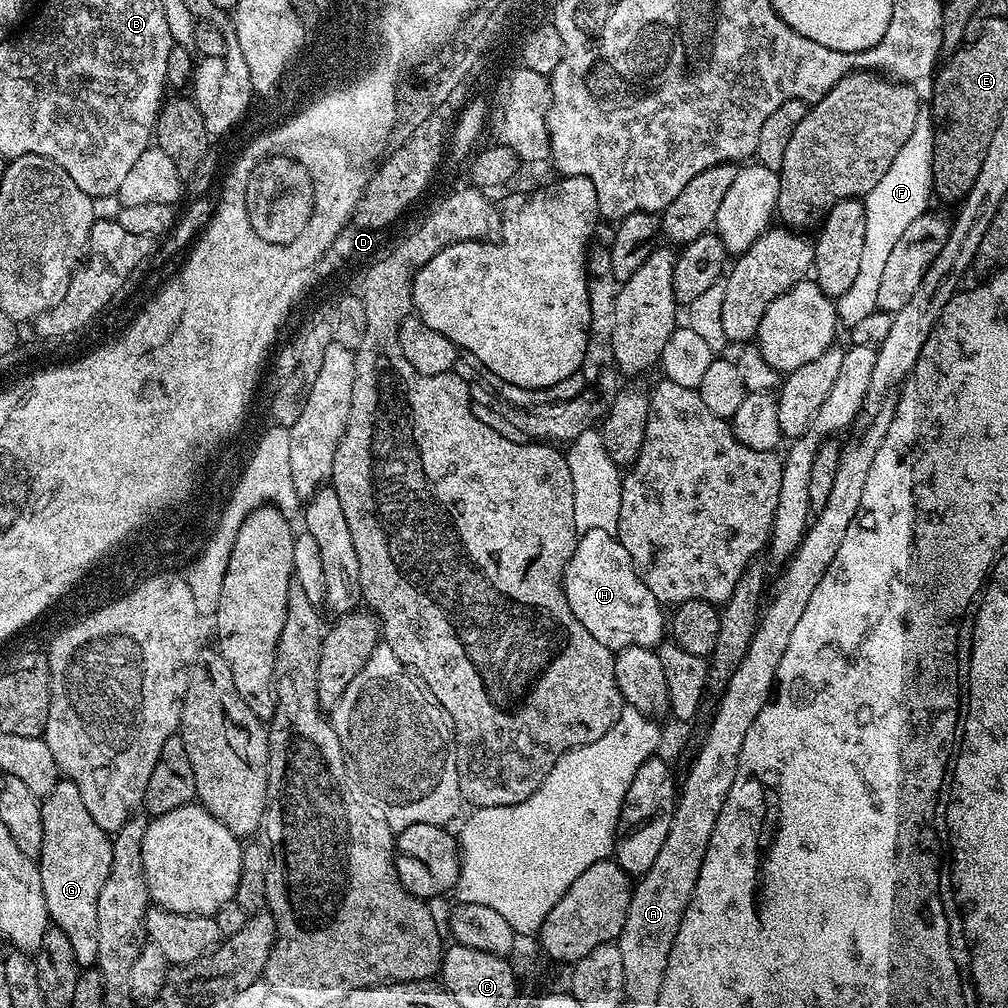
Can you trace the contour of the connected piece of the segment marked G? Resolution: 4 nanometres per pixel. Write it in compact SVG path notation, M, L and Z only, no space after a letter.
M67 778L56 781L54 790L50 790L50 794L43 797L40 809L42 810L42 850L38 857L38 863L40 865L40 877L42 878L42 894L46 898L49 921L55 927L60 928L62 934L66 934L70 946L74 949L74 958L78 960L81 966L95 965L98 958L98 894L102 894L102 885L106 882L106 874L110 874L110 858L112 857L112 842L109 833L104 832L102 826L98 826L98 822L94 822L94 818L90 818L90 810L86 810L86 806L82 802L82 794L78 794L78 786L74 786L74 782Z

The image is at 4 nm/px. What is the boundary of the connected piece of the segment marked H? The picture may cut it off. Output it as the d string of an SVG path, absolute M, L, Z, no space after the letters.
M590 530L577 539L574 554L564 568L564 597L577 622L586 626L586 630L590 630L590 634L594 634L594 638L598 638L602 646L613 650L630 646L655 649L665 639L666 616L660 613L660 601L654 598L654 594L650 594L642 578L638 578L630 562L630 554L626 554L620 541L615 535L603 530Z

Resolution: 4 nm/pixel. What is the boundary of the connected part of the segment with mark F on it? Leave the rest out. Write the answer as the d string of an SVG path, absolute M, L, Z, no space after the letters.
M921 110L918 114L918 122L914 122L914 134L902 142L898 154L894 157L894 162L890 162L890 170L886 170L885 176L870 190L870 194L863 197L864 209L866 210L866 242L862 246L862 262L858 269L858 275L850 285L850 290L846 294L835 297L836 319L845 329L858 326L869 314L874 314L878 310L878 289L882 278L883 270L886 266L888 255L894 250L894 245L898 238L902 238L902 233L909 228L923 212L929 211L928 199L933 199L934 189L932 186L932 163L934 162L934 130L932 129L932 118L927 111Z

